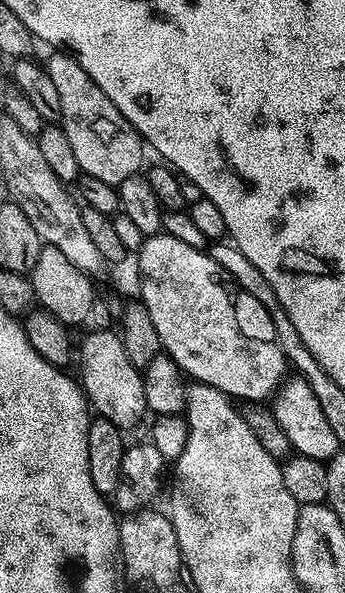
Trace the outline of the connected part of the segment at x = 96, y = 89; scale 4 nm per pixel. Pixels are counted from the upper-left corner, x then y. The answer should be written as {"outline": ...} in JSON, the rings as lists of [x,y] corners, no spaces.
{"outline":[[[63,49],[50,53],[52,55],[45,62],[45,70],[57,93],[61,93],[61,126],[65,137],[69,137],[80,172],[116,185],[125,181],[125,177],[140,174],[145,167],[145,144],[134,125],[124,117],[121,109],[117,109],[117,105],[113,105],[113,101],[109,101],[109,97],[105,97],[105,93],[101,93],[101,85],[85,73],[74,55]]]}

